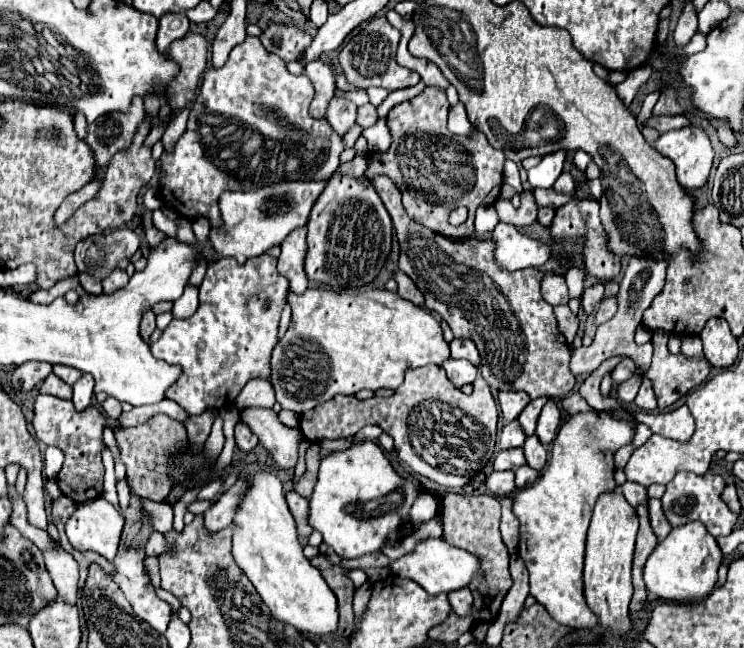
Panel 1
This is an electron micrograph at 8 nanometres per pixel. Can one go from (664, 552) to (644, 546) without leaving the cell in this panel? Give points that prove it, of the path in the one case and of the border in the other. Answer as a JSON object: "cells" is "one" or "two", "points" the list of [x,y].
{"cells":"two","points":[[647,591],[643,579],[644,566],[646,560],[648,559],[648,556],[650,556],[652,550],[654,550],[654,548],[658,545],[659,541]]}

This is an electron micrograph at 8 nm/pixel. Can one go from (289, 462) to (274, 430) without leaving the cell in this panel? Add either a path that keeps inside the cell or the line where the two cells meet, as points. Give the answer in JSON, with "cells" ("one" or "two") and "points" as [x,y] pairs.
{"cells":"one","points":[[285,446]]}

